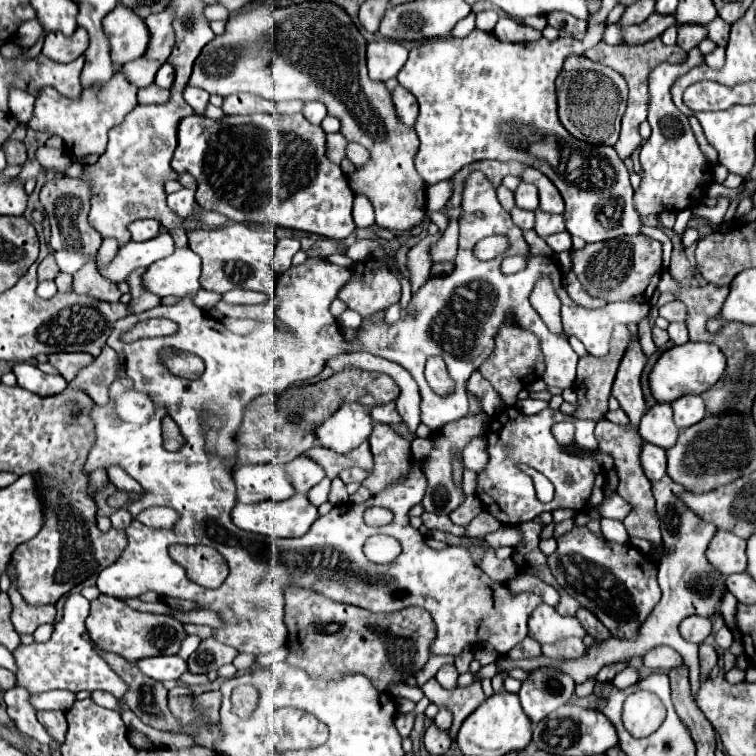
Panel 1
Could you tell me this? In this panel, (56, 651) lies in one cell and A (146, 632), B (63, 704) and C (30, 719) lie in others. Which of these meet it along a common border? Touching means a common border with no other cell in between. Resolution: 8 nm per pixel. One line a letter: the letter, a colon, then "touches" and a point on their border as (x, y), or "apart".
A: touches (86, 618)
B: touches (54, 689)
C: touches (23, 688)

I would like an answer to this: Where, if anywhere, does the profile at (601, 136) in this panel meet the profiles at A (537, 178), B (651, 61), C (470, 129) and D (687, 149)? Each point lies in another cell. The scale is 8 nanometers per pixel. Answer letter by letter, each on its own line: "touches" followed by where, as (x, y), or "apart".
A: apart
B: touches (626, 85)
C: touches (557, 113)
D: apart

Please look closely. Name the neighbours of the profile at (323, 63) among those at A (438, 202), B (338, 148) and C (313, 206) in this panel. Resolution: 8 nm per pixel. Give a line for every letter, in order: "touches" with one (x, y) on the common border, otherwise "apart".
A: touches (425, 199)
B: touches (344, 136)
C: touches (350, 186)

